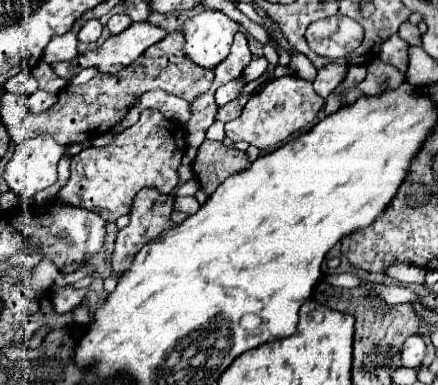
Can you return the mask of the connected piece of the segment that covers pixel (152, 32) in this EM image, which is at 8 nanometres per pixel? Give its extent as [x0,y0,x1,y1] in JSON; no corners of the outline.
[51,22,167,80]

